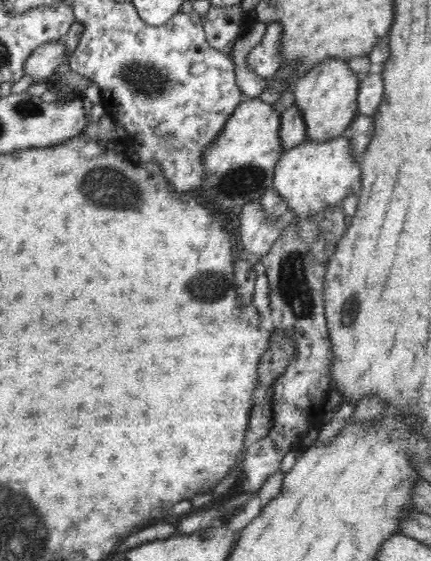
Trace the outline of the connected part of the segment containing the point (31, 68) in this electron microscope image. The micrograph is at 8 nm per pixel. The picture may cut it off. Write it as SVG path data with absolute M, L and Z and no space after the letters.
M49 42L37 47L33 53L25 59L23 63L23 76L32 77L35 82L47 81L49 75L53 75L55 69L64 65L63 70L68 70L68 59L65 57L63 44L59 42Z

